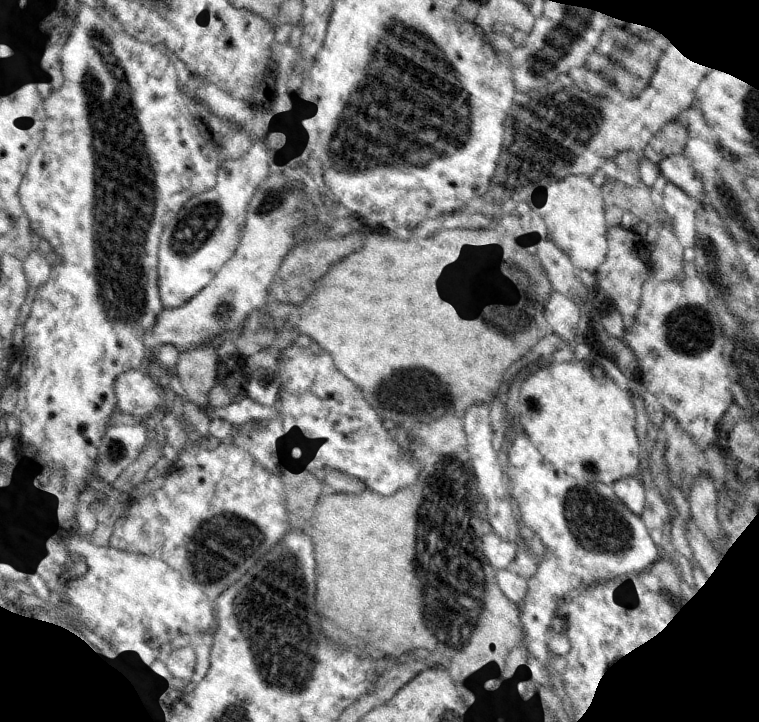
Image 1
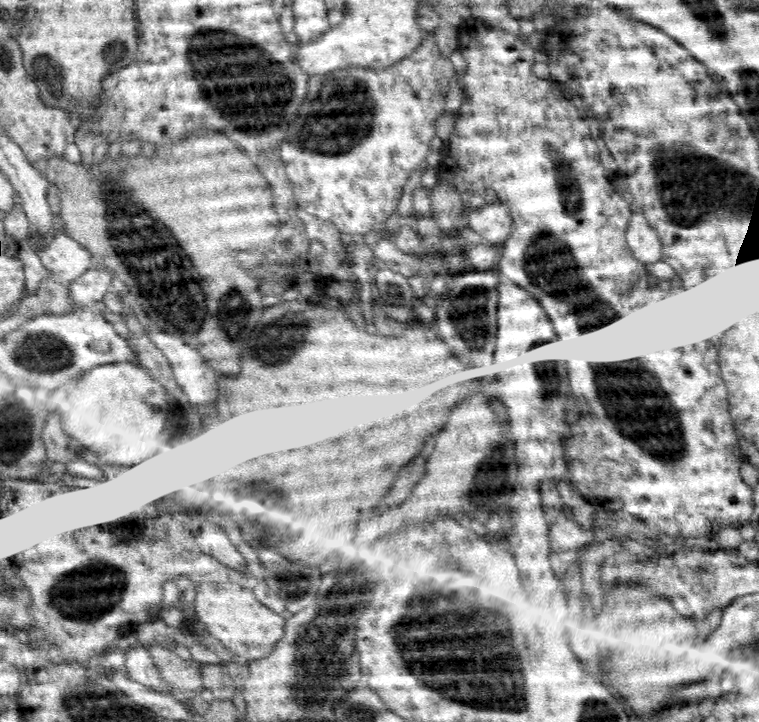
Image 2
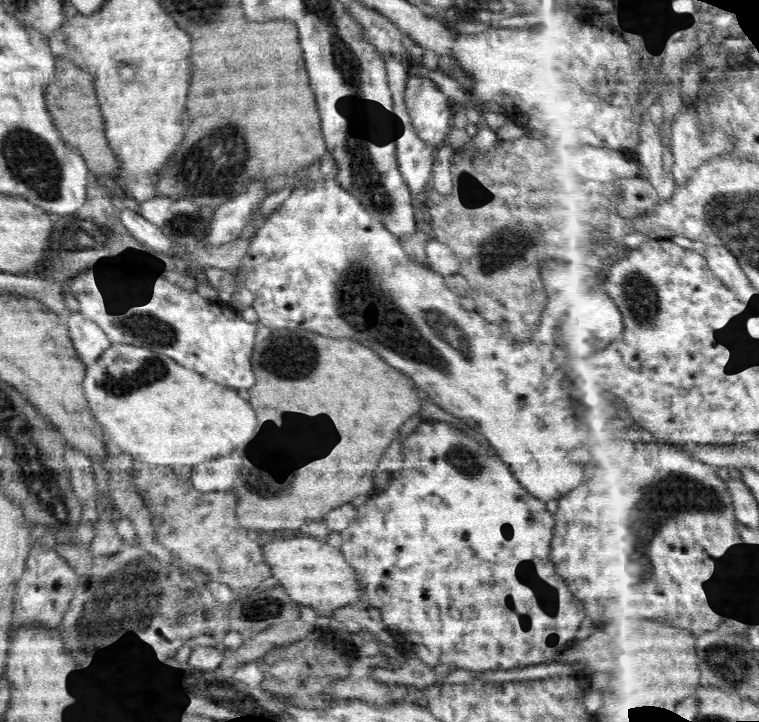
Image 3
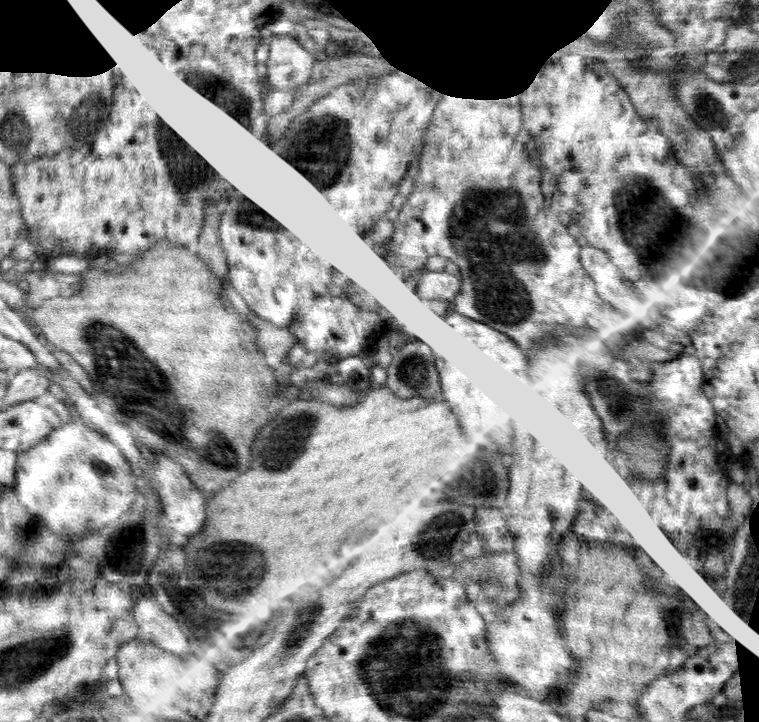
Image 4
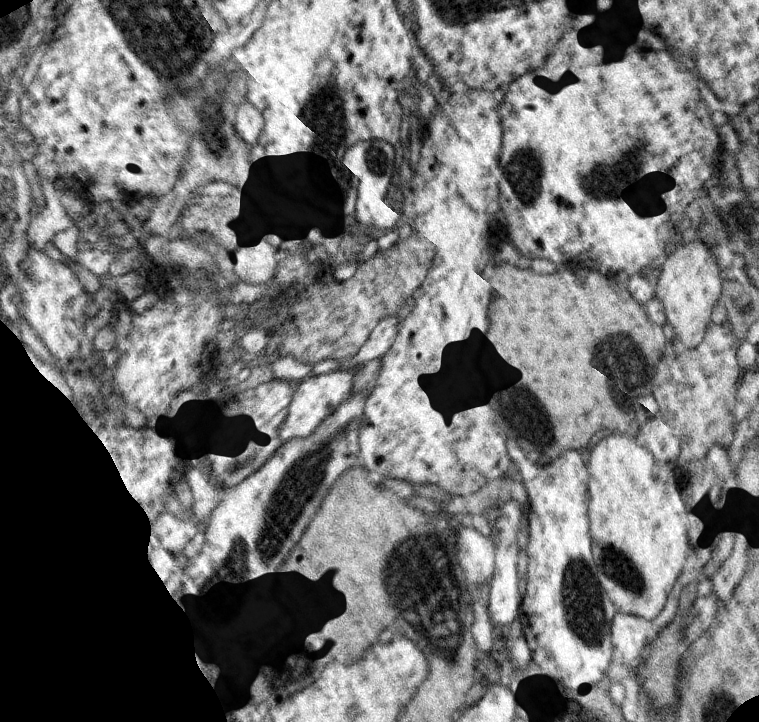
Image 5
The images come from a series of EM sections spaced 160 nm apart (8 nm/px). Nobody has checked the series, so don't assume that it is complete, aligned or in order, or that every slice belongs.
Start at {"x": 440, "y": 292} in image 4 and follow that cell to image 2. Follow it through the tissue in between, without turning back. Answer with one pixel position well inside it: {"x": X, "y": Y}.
{"x": 493, "y": 223}

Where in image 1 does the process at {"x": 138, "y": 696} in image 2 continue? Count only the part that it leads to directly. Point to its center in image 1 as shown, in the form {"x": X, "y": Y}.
{"x": 676, "y": 168}

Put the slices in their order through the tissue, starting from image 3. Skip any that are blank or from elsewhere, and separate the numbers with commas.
3, 5, 1, 2, 4

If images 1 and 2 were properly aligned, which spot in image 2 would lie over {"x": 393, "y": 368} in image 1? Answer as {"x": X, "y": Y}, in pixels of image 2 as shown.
{"x": 293, "y": 355}

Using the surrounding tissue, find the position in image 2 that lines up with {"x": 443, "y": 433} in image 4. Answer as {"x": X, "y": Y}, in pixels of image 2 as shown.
{"x": 487, "y": 382}

